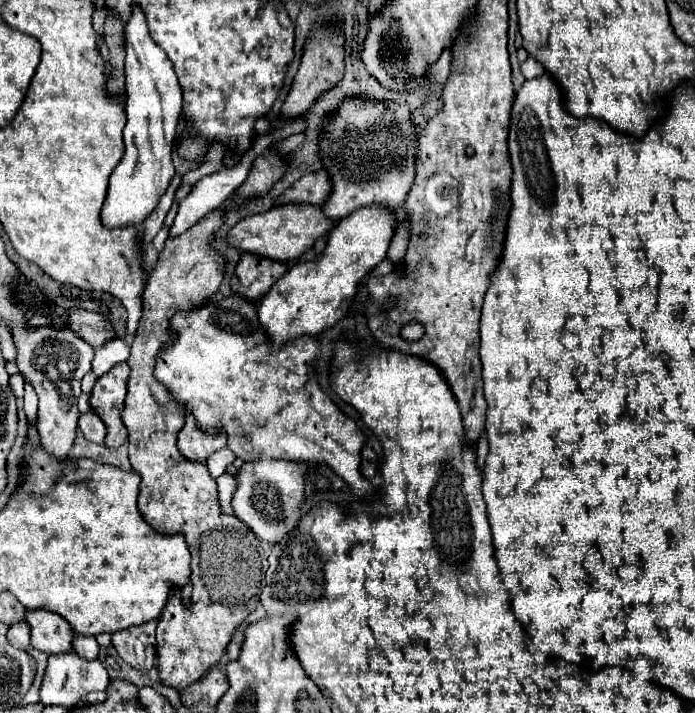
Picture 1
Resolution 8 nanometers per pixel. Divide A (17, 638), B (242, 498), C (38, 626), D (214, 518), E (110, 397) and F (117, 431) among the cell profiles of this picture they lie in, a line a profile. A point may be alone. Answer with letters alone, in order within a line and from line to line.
A
B
C
D
E F

